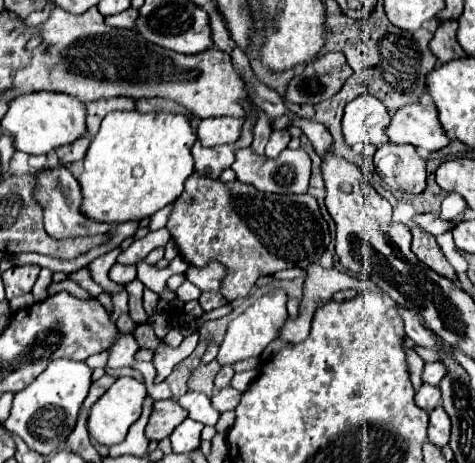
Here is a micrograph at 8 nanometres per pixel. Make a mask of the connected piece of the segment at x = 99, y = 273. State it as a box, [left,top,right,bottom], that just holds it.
[88,248,124,292]

